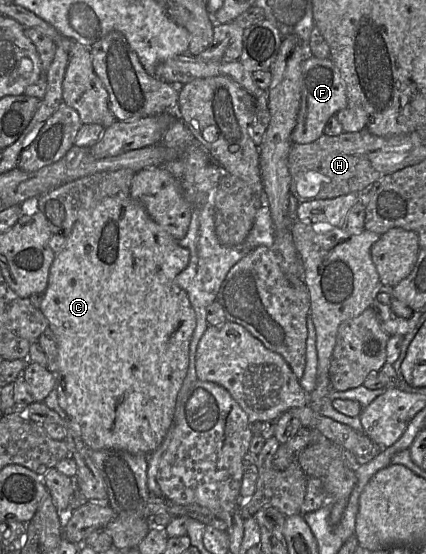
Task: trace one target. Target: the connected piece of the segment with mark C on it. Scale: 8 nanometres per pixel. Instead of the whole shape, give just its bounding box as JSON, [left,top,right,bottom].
[39,194,196,454]

